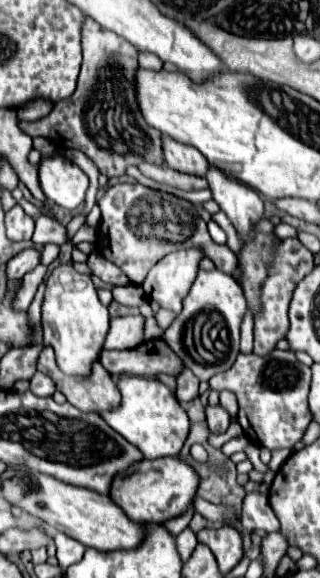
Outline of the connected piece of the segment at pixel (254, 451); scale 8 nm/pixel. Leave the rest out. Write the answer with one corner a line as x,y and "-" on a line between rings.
254,444
254,446
246,446
244,452
246,452
248,460
254,464
254,468
256,468
258,472
266,472
266,466
264,466
262,460
260,460
260,446
258,446
258,444

